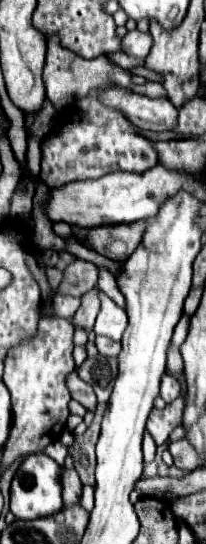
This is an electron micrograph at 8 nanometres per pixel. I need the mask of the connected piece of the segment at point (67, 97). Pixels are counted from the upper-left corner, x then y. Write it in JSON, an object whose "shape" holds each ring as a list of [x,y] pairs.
{"shape":[[[48,37],[48,51],[46,51],[46,65],[44,65],[44,89],[46,89],[46,99],[54,105],[54,109],[60,113],[60,111],[66,111],[70,105],[72,105],[72,97],[78,93],[78,95],[88,95],[88,89],[96,89],[100,87],[104,81],[116,81],[116,85],[122,85],[134,93],[140,93],[140,95],[146,95],[146,97],[164,97],[164,87],[160,83],[144,83],[144,85],[134,85],[130,81],[130,73],[124,71],[122,67],[108,67],[104,65],[108,63],[104,57],[98,57],[98,59],[84,59],[80,57],[78,53],[72,53],[70,49],[64,49],[60,45],[60,41],[56,41],[56,37]]]}

